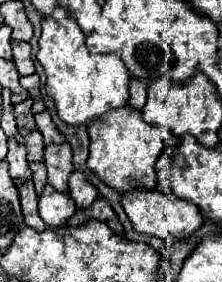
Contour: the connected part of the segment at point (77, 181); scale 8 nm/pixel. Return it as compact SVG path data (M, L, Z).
M80 170L72 172L72 176L70 176L70 190L68 192L74 198L76 208L88 208L98 196L98 190L86 180L84 172L80 172Z

